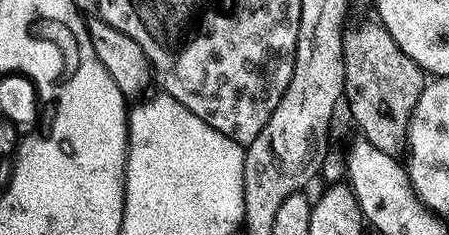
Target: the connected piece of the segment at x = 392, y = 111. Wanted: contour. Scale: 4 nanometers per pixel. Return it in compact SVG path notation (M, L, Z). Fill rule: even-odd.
M381 23L362 25L345 36L342 55L345 57L346 88L344 101L350 104L350 113L358 124L361 136L372 147L380 147L388 155L401 158L408 149L410 116L428 83L427 74L388 35Z

